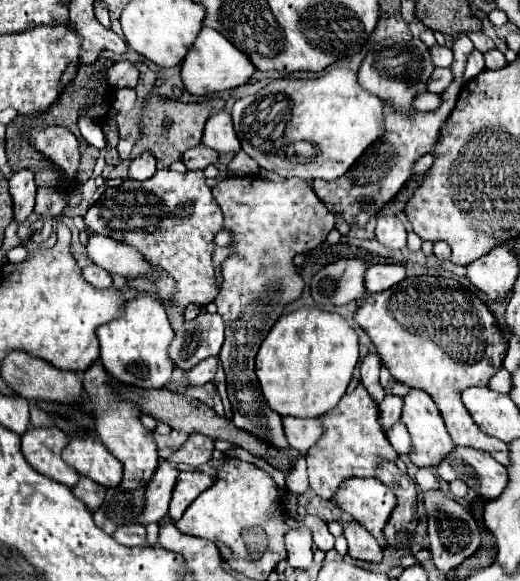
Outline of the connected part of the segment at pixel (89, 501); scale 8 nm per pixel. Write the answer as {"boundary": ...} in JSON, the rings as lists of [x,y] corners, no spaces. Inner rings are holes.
{"boundary":[[[81,477],[79,483],[75,485],[75,489],[71,489],[71,491],[73,491],[73,495],[75,495],[77,499],[81,499],[81,501],[87,505],[89,511],[95,511],[95,509],[99,509],[99,505],[103,505],[105,489],[99,487],[99,485],[97,485],[95,481],[91,481],[91,479]]]}

